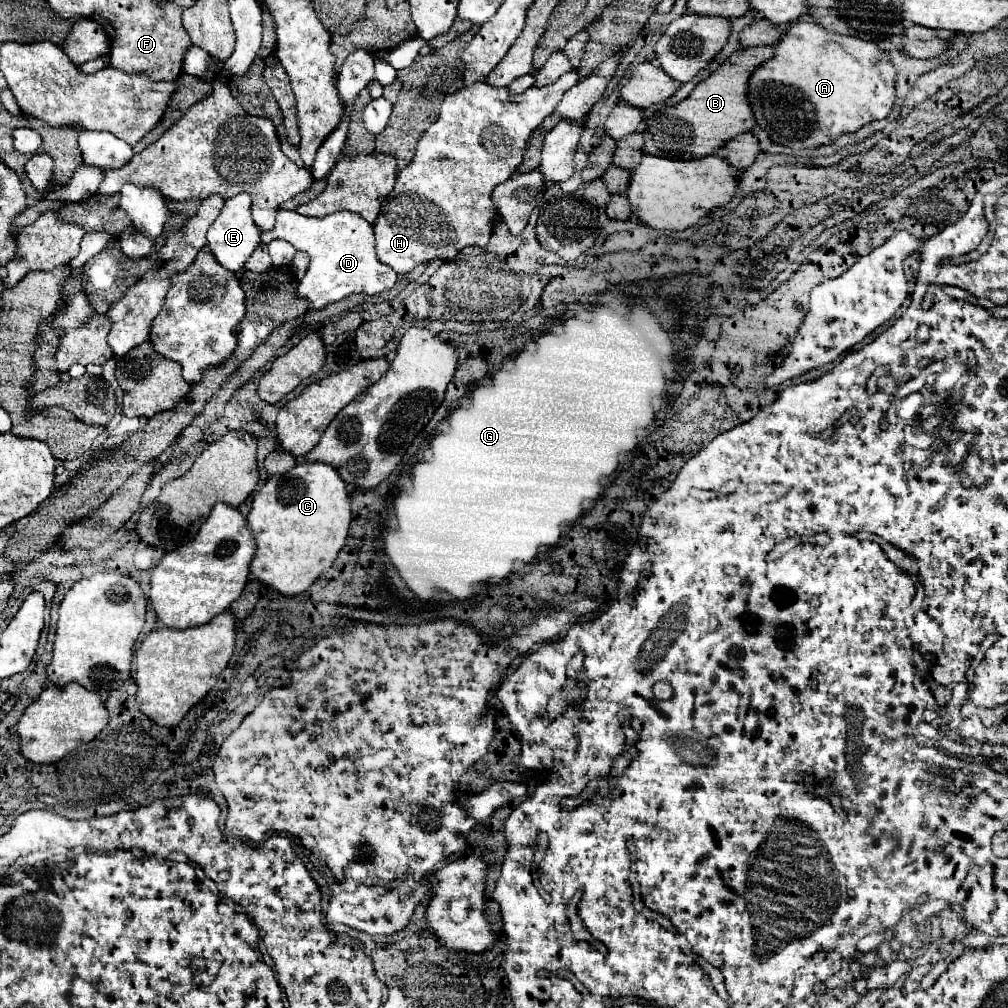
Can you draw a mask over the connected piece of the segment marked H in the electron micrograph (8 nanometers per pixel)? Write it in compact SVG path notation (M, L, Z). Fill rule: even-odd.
M571 70L555 84L543 88L531 86L519 96L511 96L507 88L491 88L487 82L463 86L459 92L447 96L441 104L437 122L431 124L417 142L415 158L403 170L399 170L395 190L383 202L381 214L373 224L379 260L391 266L397 274L407 274L419 262L429 262L435 258L453 260L465 246L487 246L497 218L497 210L491 200L493 188L505 182L517 170L517 166L523 162L531 132L555 112L561 96L577 82L579 74L577 70Z

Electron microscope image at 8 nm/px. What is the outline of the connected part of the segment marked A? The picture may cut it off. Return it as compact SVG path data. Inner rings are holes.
M799 20L793 22L793 26L783 34L781 42L775 46L775 56L771 62L753 72L749 80L749 104L757 124L773 142L785 144L793 150L811 150L833 144L841 134L853 134L869 122L887 118L897 98L895 82L897 70L891 64L889 54L883 52L875 42L833 34L817 22Z

